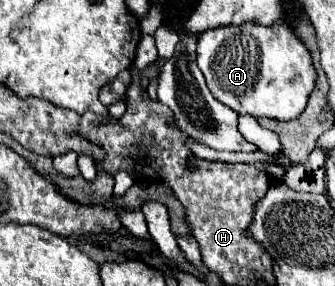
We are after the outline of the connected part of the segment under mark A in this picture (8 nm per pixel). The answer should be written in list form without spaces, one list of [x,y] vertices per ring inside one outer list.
[[[276,21],[270,27],[224,25],[208,29],[198,37],[196,51],[198,67],[202,69],[212,95],[240,115],[290,121],[304,111],[316,85],[310,51],[284,21]]]

